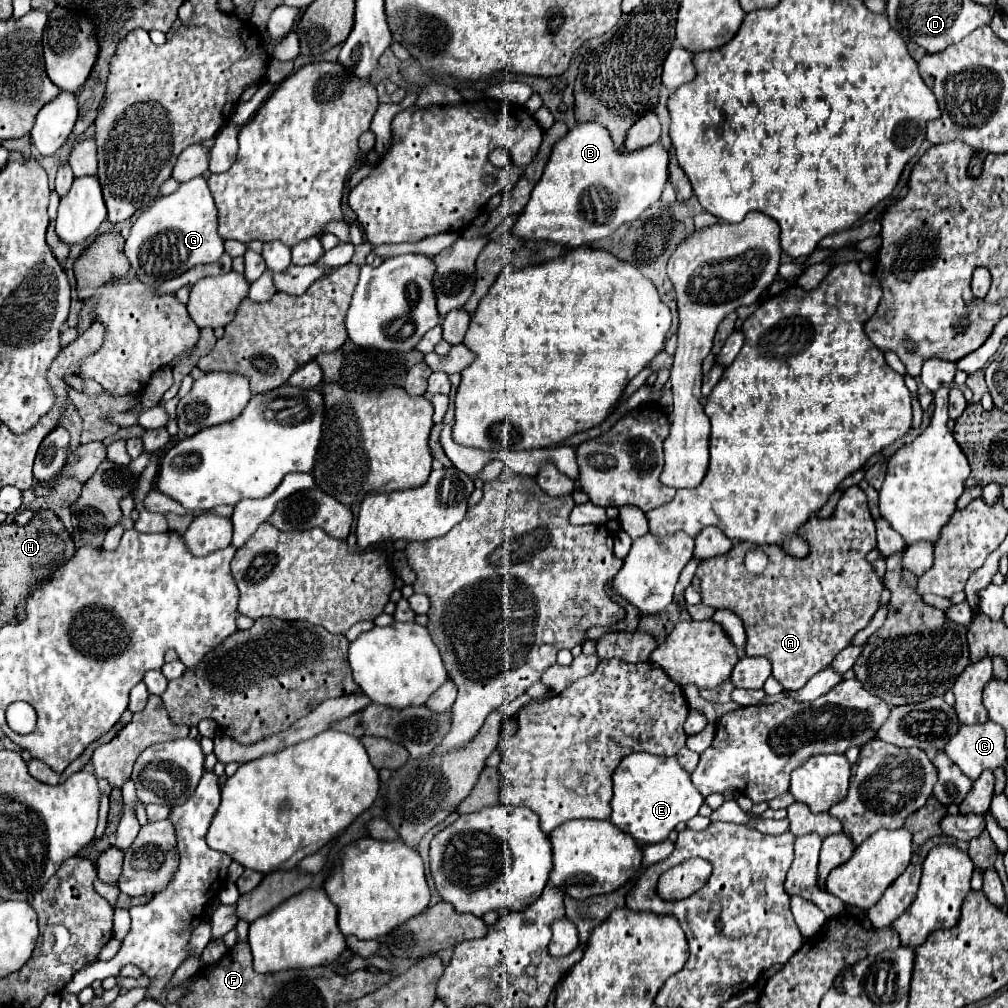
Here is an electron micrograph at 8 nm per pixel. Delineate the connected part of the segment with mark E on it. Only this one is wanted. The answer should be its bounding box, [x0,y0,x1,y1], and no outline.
[611,753,703,845]

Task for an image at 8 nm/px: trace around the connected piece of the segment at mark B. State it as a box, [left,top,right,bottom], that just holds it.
[511,123,669,249]

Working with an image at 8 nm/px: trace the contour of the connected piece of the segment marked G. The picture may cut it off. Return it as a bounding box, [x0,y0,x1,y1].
[125,177,223,287]

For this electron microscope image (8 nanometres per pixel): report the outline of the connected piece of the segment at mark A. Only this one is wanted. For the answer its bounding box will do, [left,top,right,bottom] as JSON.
[697,487,885,689]

